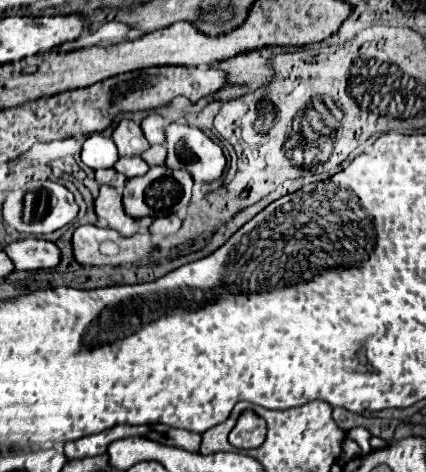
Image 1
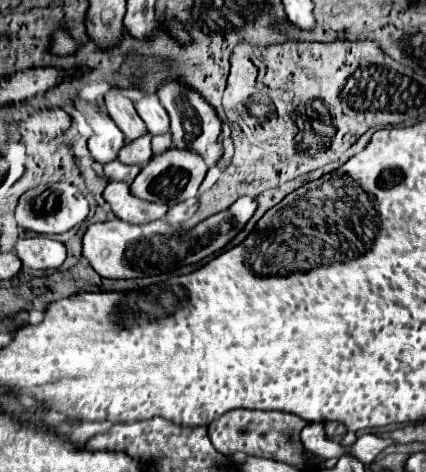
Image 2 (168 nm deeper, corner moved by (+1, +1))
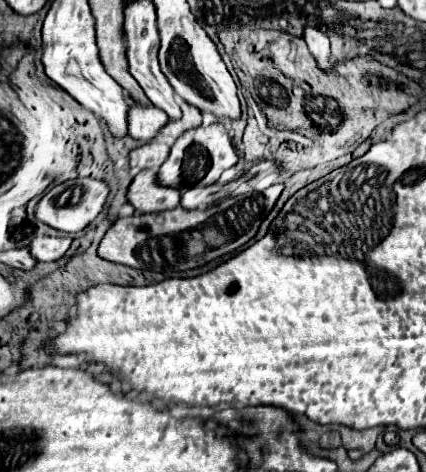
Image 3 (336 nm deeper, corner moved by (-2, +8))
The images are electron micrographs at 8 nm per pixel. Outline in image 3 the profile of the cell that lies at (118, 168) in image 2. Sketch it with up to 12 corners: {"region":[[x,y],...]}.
{"region":[[148,142],[128,154],[130,170],[160,168],[168,144]]}

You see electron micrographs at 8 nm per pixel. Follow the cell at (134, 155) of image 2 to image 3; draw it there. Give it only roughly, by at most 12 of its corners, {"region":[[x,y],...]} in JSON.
{"region":[[130,102],[128,134],[152,140],[168,122],[160,108]]}

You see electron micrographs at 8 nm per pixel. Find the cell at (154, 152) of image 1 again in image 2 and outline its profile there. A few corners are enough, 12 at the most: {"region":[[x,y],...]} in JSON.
{"region":[[169,133],[153,137],[153,153],[159,155],[161,151],[171,147]]}

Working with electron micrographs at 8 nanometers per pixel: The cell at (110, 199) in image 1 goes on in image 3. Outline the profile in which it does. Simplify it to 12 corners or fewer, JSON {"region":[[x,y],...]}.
{"region":[[142,170],[126,198],[136,212],[164,212],[180,204],[180,190],[156,184]]}

